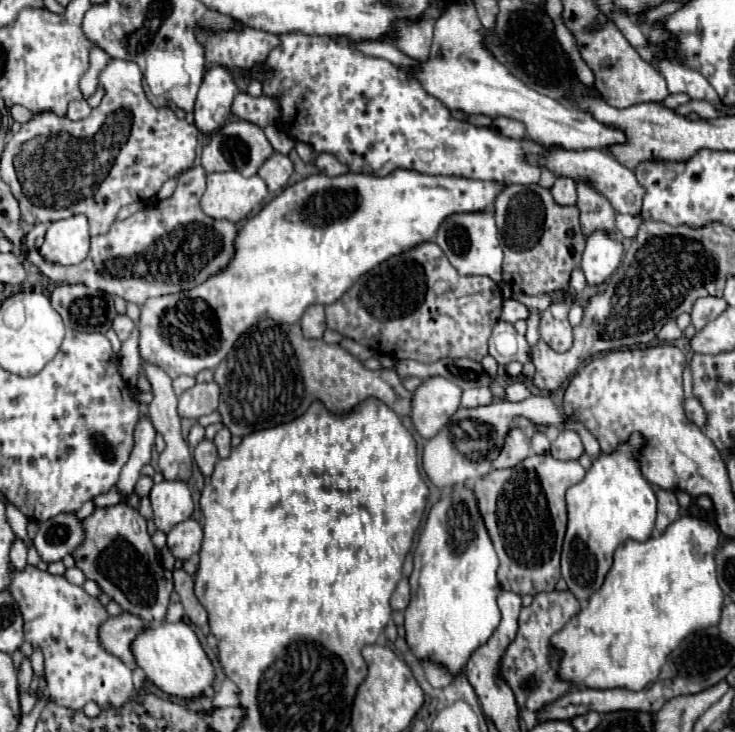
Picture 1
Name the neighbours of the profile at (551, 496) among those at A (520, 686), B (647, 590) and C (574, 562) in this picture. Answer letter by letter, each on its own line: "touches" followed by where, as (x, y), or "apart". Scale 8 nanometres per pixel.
A: touches (545, 591)
B: apart
C: touches (565, 501)

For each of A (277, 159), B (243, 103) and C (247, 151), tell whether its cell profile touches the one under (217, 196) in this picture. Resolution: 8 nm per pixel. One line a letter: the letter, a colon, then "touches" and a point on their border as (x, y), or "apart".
A: touches (262, 179)
B: apart
C: touches (233, 171)

